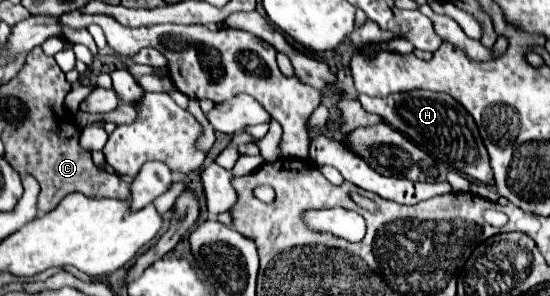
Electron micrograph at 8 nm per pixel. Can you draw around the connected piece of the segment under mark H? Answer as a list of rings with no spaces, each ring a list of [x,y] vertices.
[[[414,89],[406,93],[392,93],[388,97],[368,97],[368,95],[358,97],[360,97],[358,101],[368,113],[380,115],[390,127],[402,131],[408,139],[412,139],[412,143],[416,143],[422,151],[432,155],[432,159],[442,161],[450,169],[456,169],[458,173],[464,173],[486,185],[494,183],[488,153],[480,139],[478,127],[472,115],[452,95]]]

